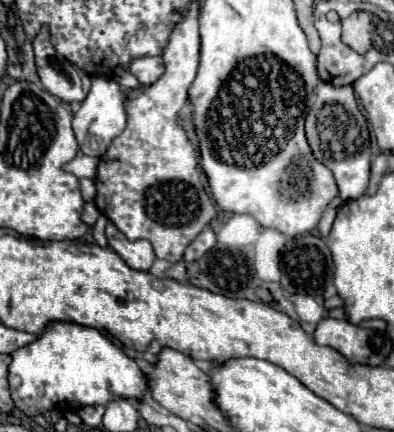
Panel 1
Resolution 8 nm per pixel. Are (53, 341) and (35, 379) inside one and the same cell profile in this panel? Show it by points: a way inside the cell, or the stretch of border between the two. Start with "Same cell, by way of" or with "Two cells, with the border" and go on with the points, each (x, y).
Same cell, by way of (49, 336), (43, 353)

